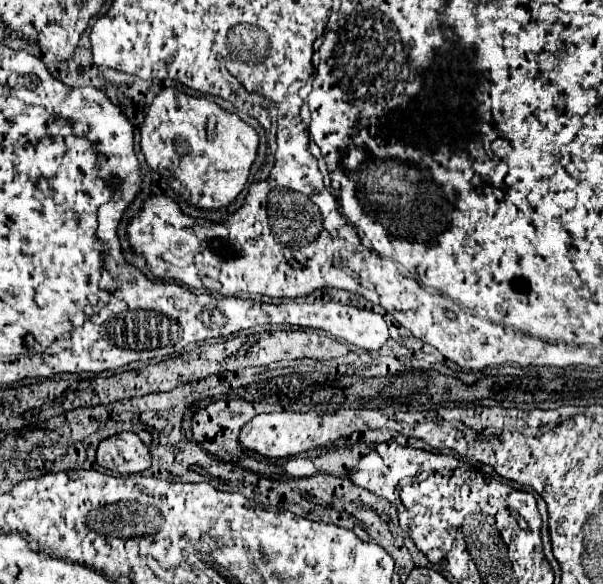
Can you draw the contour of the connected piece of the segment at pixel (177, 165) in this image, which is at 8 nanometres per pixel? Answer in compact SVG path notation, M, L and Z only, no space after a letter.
M173 87L163 89L151 103L141 125L141 151L147 165L169 177L171 189L199 209L227 207L243 191L257 155L255 129L205 97L193 97Z

